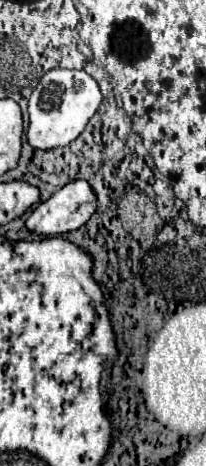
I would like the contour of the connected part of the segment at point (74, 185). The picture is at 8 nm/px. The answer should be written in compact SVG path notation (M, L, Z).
M73 180L41 202L27 218L27 230L39 236L59 236L81 228L95 212L97 198L85 180Z

